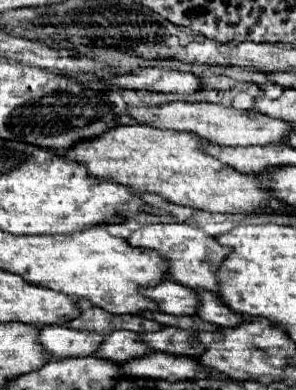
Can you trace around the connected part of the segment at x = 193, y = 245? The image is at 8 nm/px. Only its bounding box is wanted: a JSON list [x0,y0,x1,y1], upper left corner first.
[127,223,225,291]

